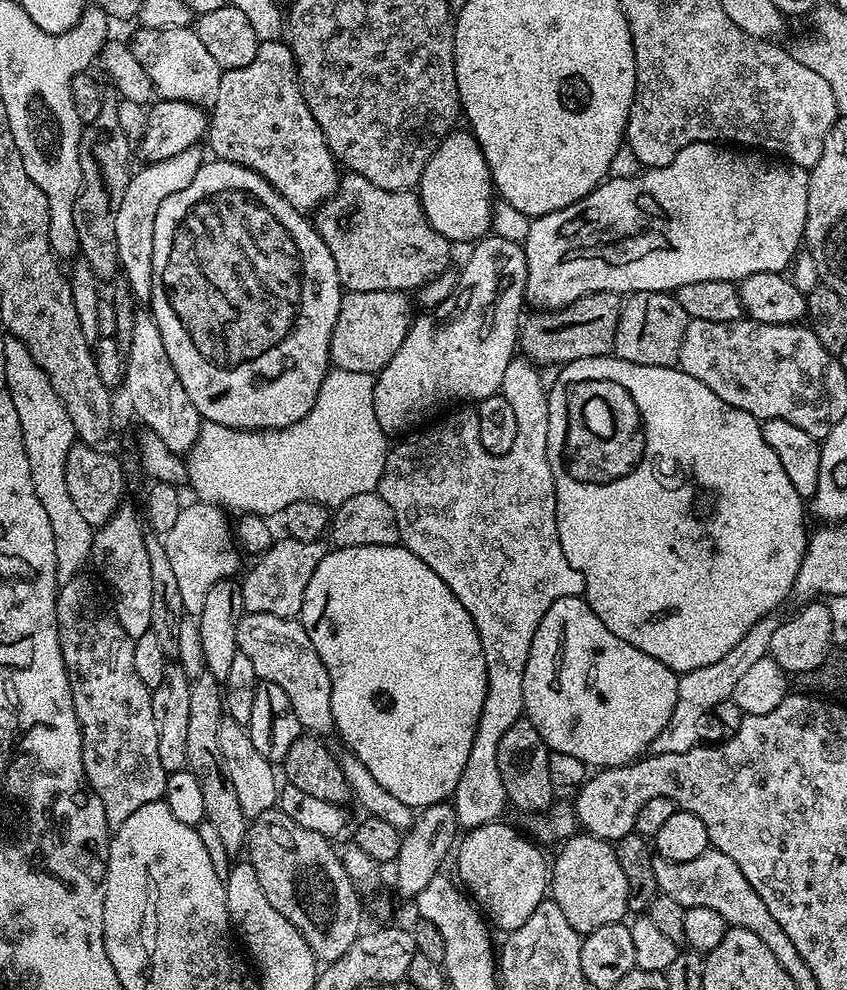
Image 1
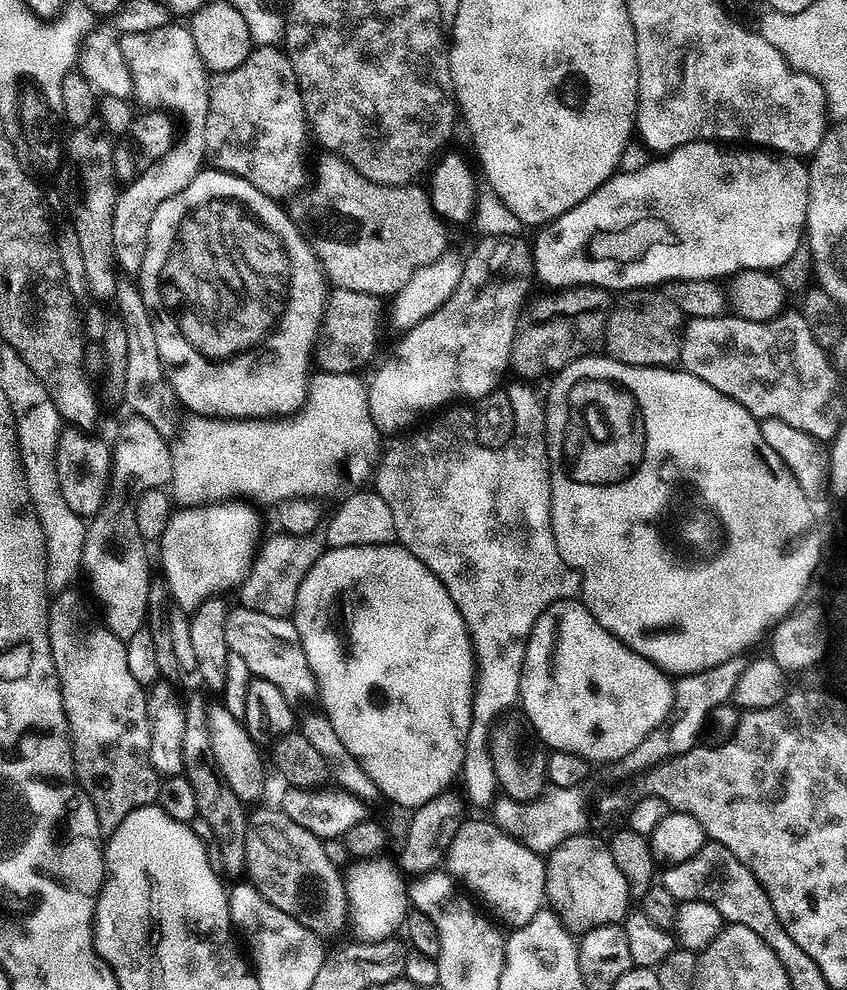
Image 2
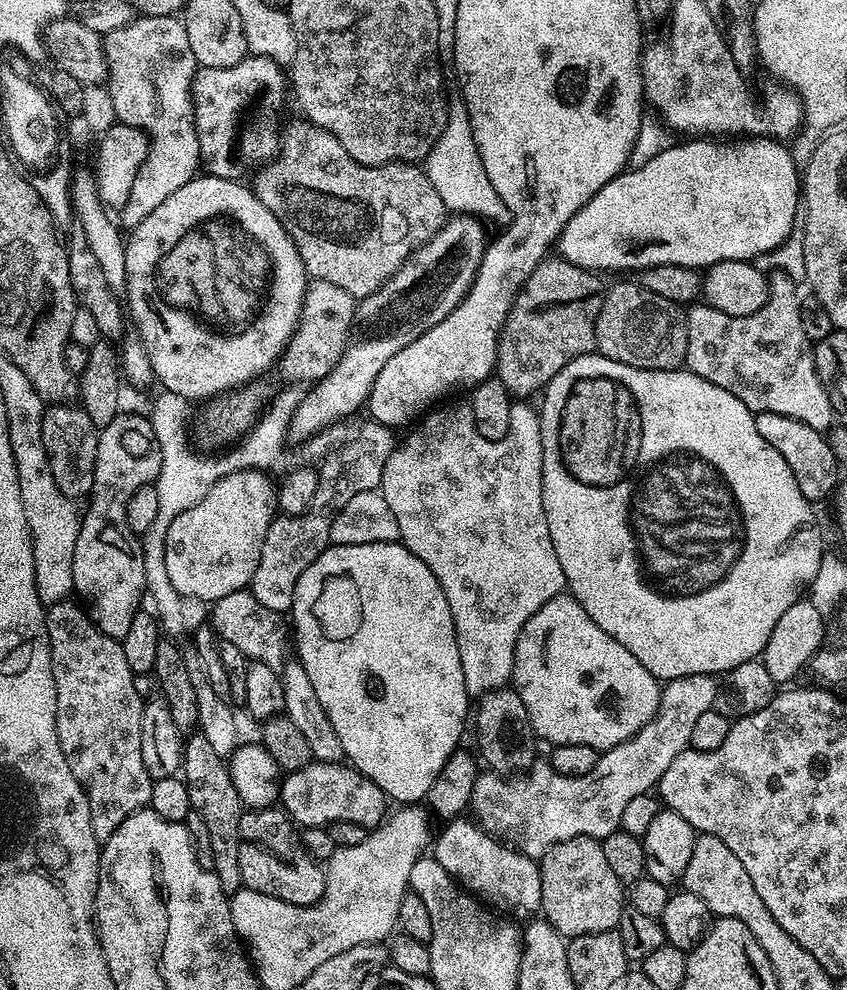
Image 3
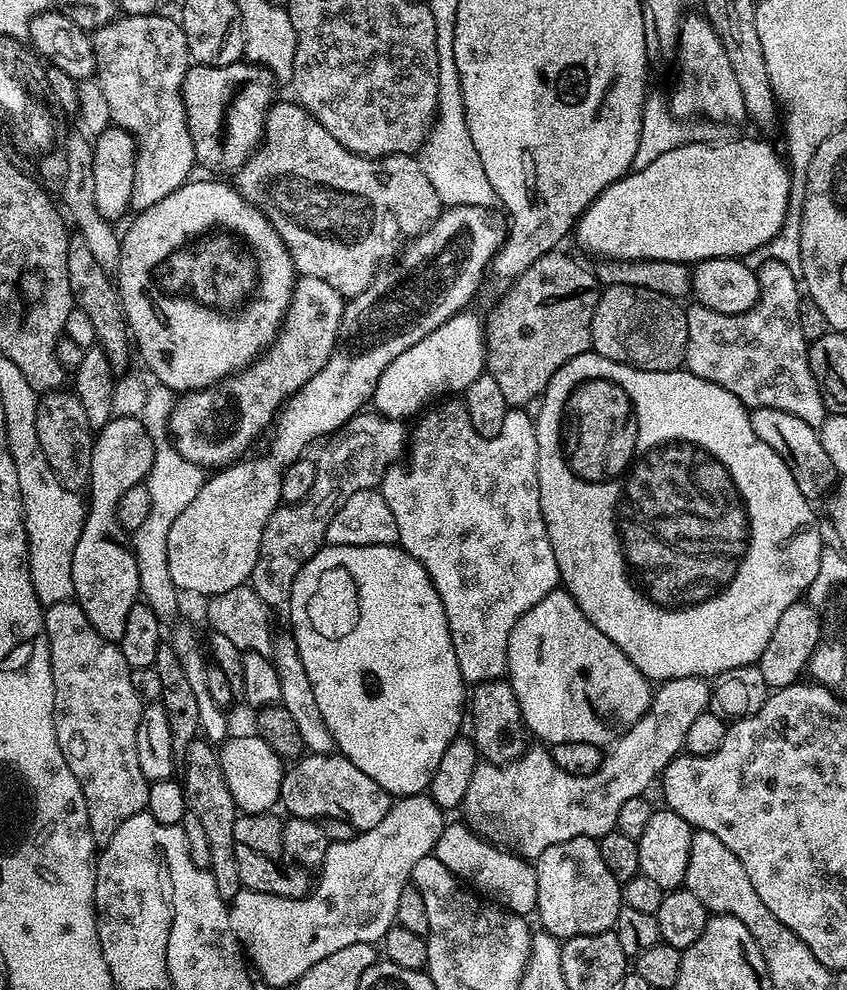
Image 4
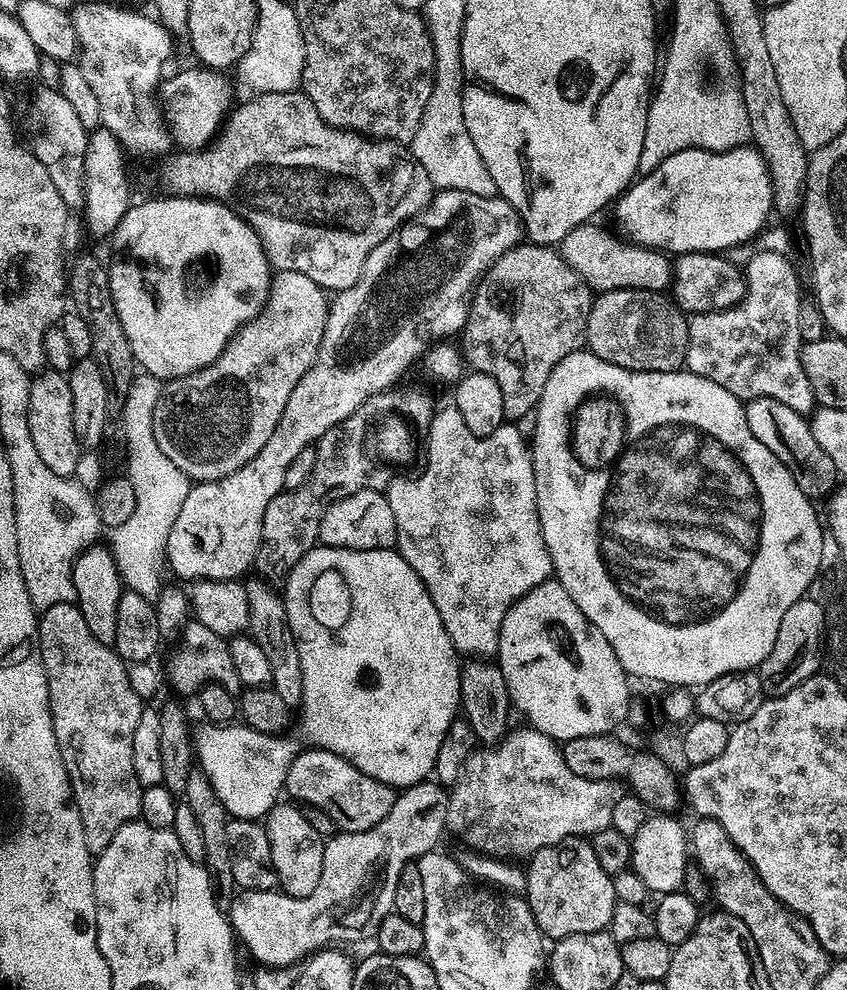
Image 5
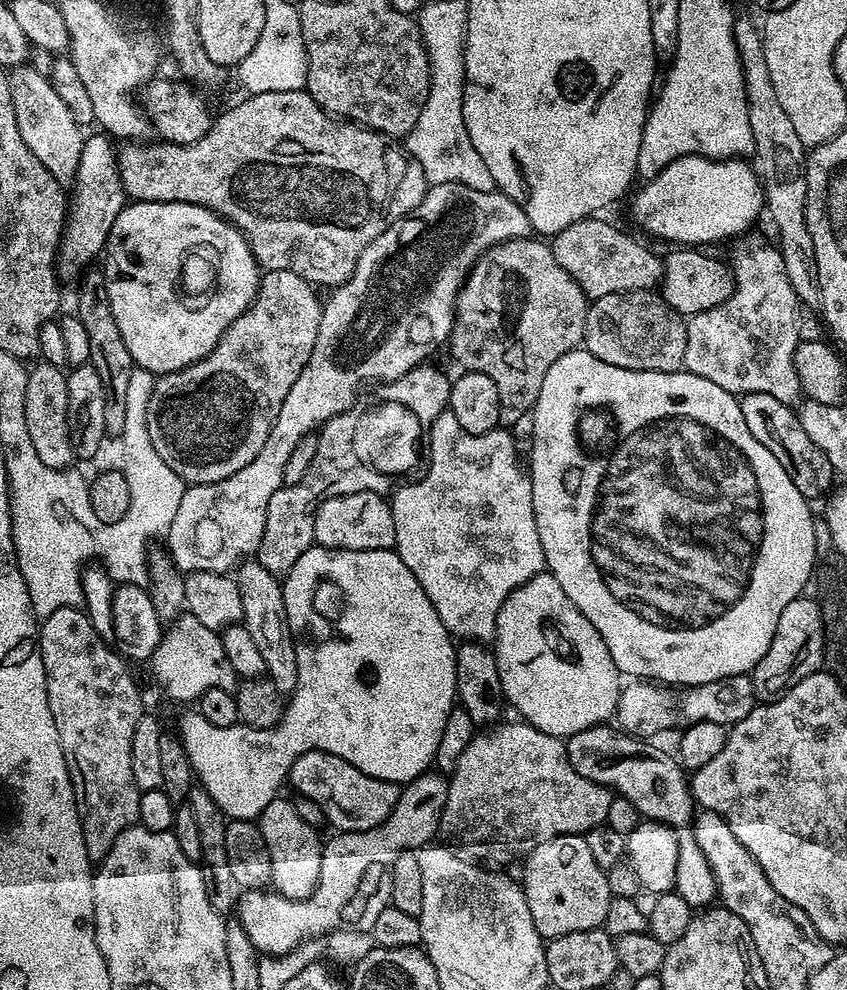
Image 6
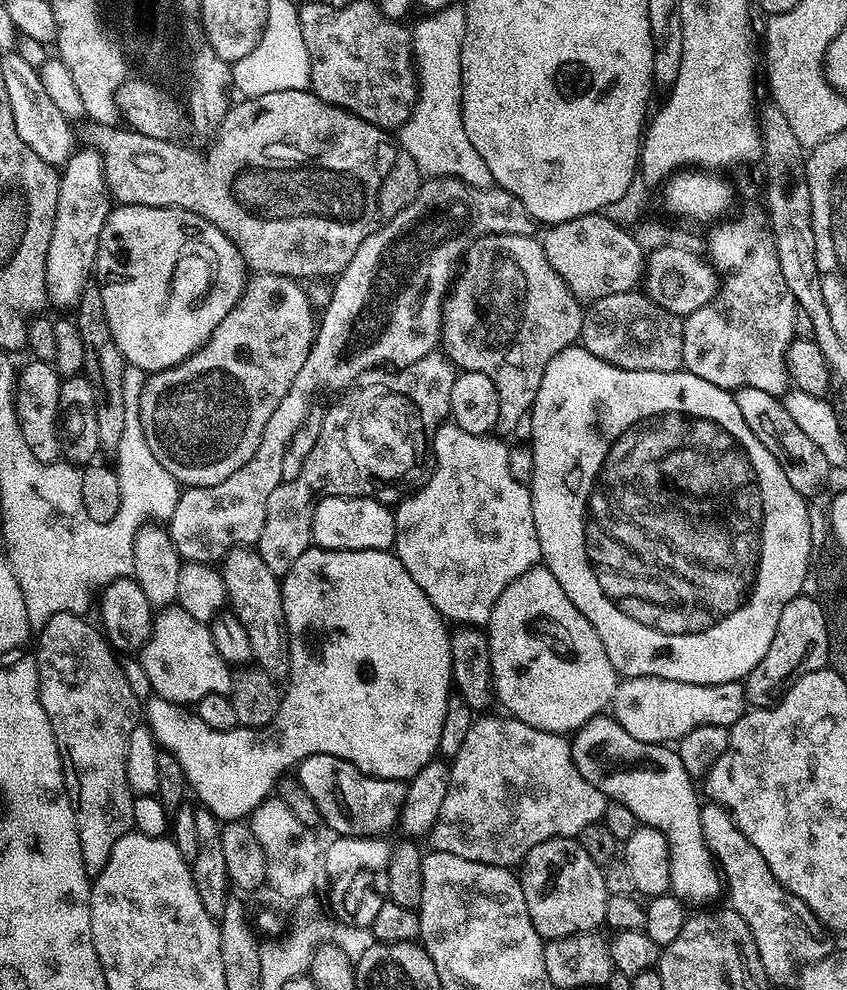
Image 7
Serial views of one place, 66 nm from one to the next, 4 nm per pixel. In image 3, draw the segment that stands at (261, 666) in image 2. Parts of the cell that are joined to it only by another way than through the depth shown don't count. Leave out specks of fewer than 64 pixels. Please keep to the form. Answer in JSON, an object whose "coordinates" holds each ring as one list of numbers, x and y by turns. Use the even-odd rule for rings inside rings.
{"coordinates":[[248,590,226,594,226,598,215,601,211,608,212,621,210,621,210,626,220,640,225,640,232,643,233,646,238,646,238,650,242,650,242,654,249,661,265,664,277,670,284,668,286,661,289,659,287,657,288,652,290,656,290,628,281,613,274,610,266,610,266,606,262,606,262,602,258,602,258,598,254,598,251,591]]}

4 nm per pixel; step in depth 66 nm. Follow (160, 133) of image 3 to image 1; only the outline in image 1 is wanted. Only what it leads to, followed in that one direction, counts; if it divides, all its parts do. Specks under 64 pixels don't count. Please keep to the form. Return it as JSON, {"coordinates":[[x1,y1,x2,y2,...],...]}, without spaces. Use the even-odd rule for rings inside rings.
{"coordinates":[[140,28,137,31,134,51,136,57,144,63,144,69,152,79,152,87,157,97,166,100,188,100,197,108,211,109,218,98,218,82,222,69,218,62,202,46,195,30,150,30],[199,147,187,148,182,150,182,154,174,154,174,158,163,160,160,164,145,163,144,169,129,179,126,194,122,194,120,216,114,220,114,231,118,237,120,272,137,301,148,302,152,299,154,218,170,194,178,194,178,190,186,190,186,186,194,182,194,174,198,174,206,162,206,156,200,151]]}

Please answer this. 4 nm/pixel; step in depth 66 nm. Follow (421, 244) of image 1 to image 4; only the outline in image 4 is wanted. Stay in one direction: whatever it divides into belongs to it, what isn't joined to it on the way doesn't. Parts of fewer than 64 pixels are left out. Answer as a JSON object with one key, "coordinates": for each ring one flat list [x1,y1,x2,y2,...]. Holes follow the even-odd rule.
{"coordinates":[[292,98,277,99,269,108,266,139,234,173,237,192,256,196,262,184,270,188,270,194,286,194,284,214,278,210,278,204,282,202,270,196,268,212,272,217,268,221,274,230,278,230,282,242,287,246,297,273,330,282,330,286,334,286,334,290,346,298,362,294,362,290,366,290,366,286,377,279,378,266,391,261,403,249,406,238,423,234,442,211,438,194,434,186,430,186,430,178,426,178,426,170,422,170,415,155,379,158,356,156]]}

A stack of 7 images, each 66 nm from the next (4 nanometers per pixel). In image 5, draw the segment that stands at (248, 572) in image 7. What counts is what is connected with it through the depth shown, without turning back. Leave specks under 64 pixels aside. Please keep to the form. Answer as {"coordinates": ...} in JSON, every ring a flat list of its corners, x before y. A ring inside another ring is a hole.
{"coordinates":[[252,578,252,581,244,584,250,602,250,635,258,642,258,646,262,646,266,659,270,661,270,686,282,697,282,702,296,706,303,701,302,661,299,660,296,644,292,641,292,631,288,625,288,615,281,593,272,588,275,587,269,586,260,578]]}

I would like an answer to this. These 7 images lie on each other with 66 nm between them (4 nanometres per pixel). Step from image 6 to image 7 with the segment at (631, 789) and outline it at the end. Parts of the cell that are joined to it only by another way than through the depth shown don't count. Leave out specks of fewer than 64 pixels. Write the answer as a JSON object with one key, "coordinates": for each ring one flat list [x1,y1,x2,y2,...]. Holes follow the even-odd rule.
{"coordinates":[[608,714,595,716,590,722,577,729,571,739,572,757,579,774,599,789,605,799,613,803,625,805,633,811,639,823,645,827,657,829,667,840,670,850,670,889,671,895,679,896,689,905,708,906,711,900,721,899,722,873,716,863,716,857,705,844,705,836,701,826,701,801,694,790,695,781,682,765,679,751,663,744,639,742,622,729,615,717]]}

